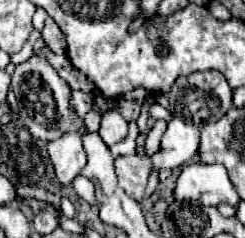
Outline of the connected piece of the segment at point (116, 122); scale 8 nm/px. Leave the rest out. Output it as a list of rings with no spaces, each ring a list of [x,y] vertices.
[[[108,110],[102,116],[100,124],[100,138],[106,144],[116,144],[128,136],[128,122],[120,116],[118,110]]]

